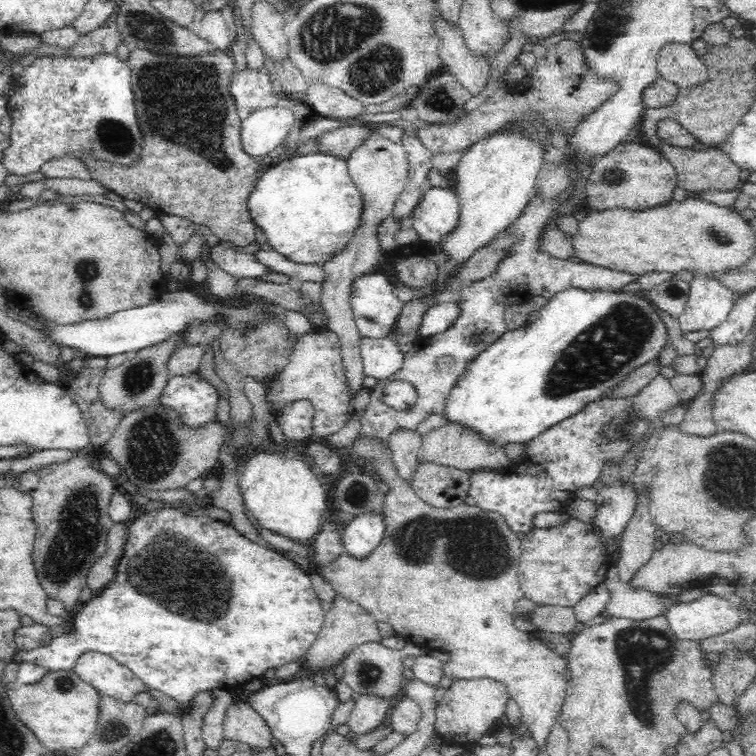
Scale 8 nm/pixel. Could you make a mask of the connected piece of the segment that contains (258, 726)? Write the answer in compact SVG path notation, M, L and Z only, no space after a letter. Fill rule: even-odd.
M236 696L226 707L223 720L224 739L249 744L249 749L268 753L272 733L266 719L242 696Z

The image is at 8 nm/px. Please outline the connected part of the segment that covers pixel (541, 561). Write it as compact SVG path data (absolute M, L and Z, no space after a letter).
M562 502L555 510L564 513L564 524L532 527L521 540L521 561L519 581L523 596L534 604L560 604L575 606L580 596L584 596L592 586L605 582L605 574L610 568L611 553L607 546L607 534L597 526L594 516L578 518L569 513L567 502Z

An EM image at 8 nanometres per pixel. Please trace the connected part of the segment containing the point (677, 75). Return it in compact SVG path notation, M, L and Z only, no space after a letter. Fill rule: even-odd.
M666 42L658 48L657 67L664 78L675 82L680 89L704 82L707 66L703 57L688 42Z

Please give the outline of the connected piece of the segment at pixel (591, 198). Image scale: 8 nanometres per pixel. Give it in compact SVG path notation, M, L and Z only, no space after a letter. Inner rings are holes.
M627 140L595 160L593 171L585 186L585 202L593 210L616 206L644 210L672 201L672 192L677 187L677 180L675 167L664 158L664 154L652 146L643 146L641 143Z

